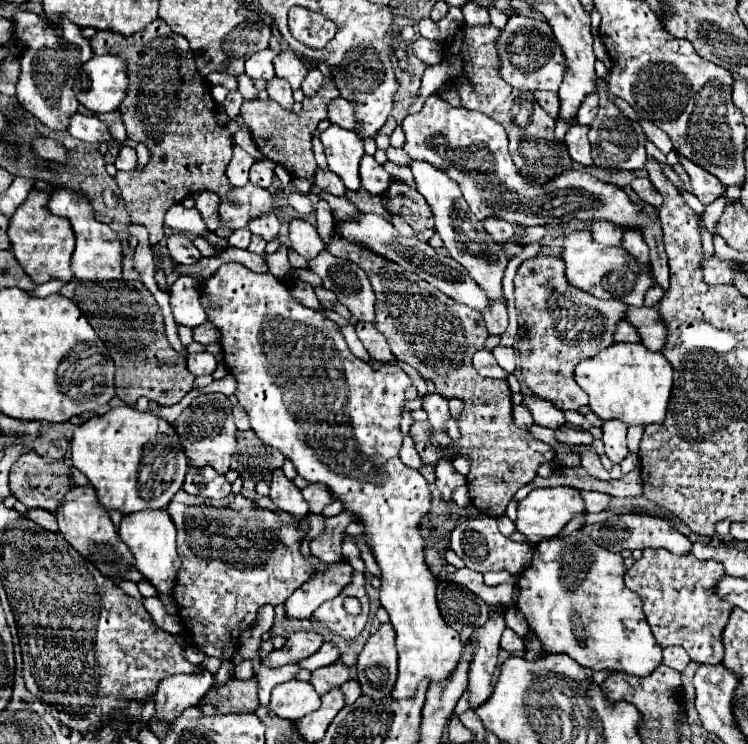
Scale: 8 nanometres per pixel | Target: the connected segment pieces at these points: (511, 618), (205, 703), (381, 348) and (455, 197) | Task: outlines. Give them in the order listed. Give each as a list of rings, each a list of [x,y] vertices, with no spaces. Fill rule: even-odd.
[[[509,608],[505,615],[506,626],[512,630],[516,630],[518,636],[528,634],[528,622],[524,618],[522,612],[517,608]]]
[[[230,678],[224,684],[214,684],[196,706],[202,716],[216,716],[228,712],[254,712],[258,704],[258,680]]]
[[[356,324],[356,334],[362,340],[364,348],[368,350],[373,360],[379,362],[396,362],[396,358],[392,356],[392,352],[386,342],[386,338],[380,333],[374,324]]]
[[[410,160],[410,168],[414,174],[414,182],[418,186],[418,192],[426,198],[426,202],[432,208],[434,222],[436,222],[434,228],[440,234],[444,246],[450,250],[450,256],[470,272],[470,276],[486,290],[486,294],[492,302],[490,310],[482,312],[484,322],[488,326],[488,332],[490,334],[502,334],[508,326],[506,306],[500,302],[502,276],[504,276],[504,270],[508,264],[502,246],[492,242],[492,238],[484,230],[482,222],[476,222],[476,218],[472,218],[472,212],[468,210],[468,204],[464,202],[464,196],[460,194],[460,186],[456,186],[456,182],[452,182],[452,178],[448,178],[448,174],[444,174],[444,170],[432,166],[430,162],[416,162],[416,160]]]

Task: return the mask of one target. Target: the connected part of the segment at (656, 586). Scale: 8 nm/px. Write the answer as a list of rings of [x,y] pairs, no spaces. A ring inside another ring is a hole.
[[[646,548],[642,558],[624,574],[624,584],[642,598],[646,620],[662,648],[678,644],[694,662],[720,664],[724,658],[722,630],[732,610],[728,602],[714,594],[714,586],[722,576],[720,562],[698,560],[692,554],[676,556],[664,548]]]

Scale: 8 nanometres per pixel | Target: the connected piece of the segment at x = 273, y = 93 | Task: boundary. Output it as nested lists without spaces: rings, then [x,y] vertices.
[[[272,78],[266,90],[268,90],[268,96],[276,100],[284,110],[292,110],[292,104],[294,104],[292,88],[288,86],[288,82],[284,82],[284,78]]]

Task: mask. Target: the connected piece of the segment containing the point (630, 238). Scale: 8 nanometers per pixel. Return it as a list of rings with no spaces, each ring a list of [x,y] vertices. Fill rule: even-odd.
[[[624,230],[622,248],[628,250],[640,264],[648,264],[648,246],[640,230]]]

